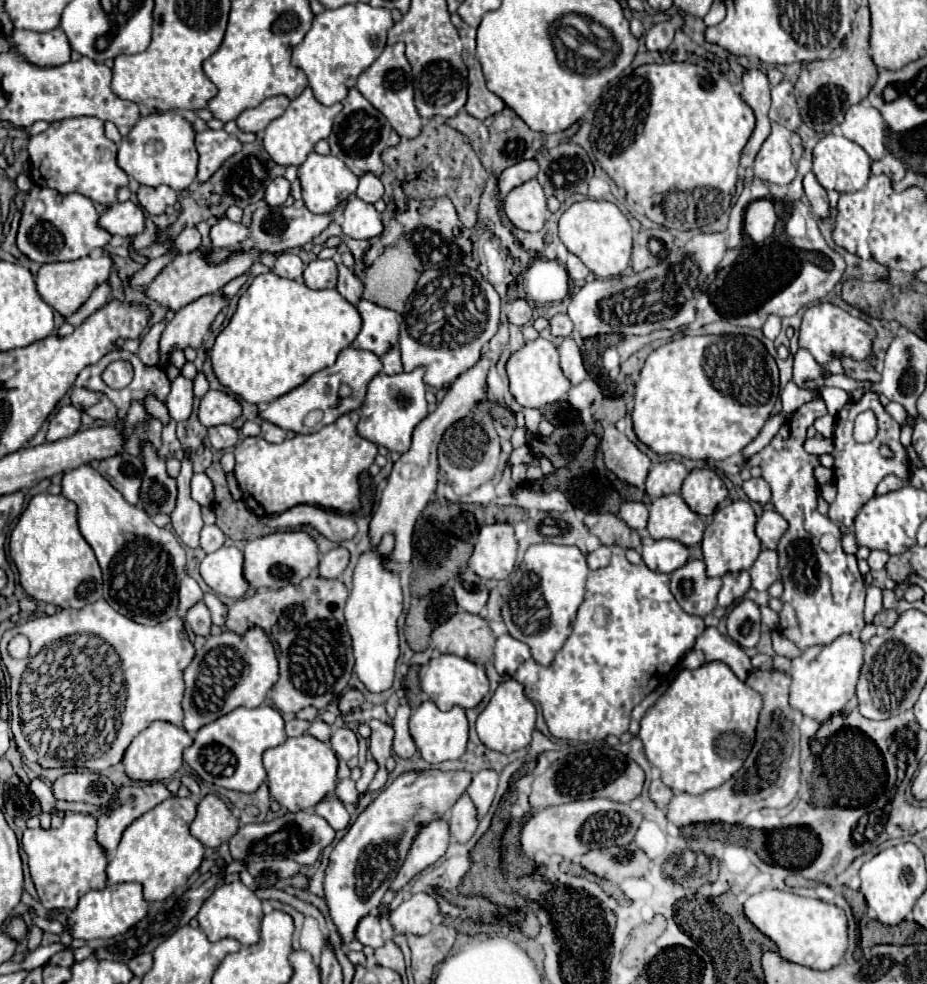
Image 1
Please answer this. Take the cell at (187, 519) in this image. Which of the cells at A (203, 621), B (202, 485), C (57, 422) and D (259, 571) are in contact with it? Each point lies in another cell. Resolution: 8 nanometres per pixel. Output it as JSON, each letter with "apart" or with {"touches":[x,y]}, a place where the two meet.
{"A":"apart","B":{"touches":[190,494]},"C":"apart","D":"apart"}

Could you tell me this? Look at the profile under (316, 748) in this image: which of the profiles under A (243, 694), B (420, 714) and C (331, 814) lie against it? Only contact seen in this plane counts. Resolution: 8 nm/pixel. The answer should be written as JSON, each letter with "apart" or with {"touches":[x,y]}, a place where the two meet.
{"A":"apart","B":"apart","C":{"touches":[321,799]}}

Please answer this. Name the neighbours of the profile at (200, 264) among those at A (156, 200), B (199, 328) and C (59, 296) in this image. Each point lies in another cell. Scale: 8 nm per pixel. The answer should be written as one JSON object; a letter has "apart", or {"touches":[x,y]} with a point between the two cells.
{"A":"apart","B":{"touches":[196,299]},"C":"apart"}

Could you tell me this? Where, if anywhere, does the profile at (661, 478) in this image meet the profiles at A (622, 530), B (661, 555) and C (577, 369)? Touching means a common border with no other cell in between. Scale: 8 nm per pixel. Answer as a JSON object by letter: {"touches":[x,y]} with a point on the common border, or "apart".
{"A":"apart","B":"apart","C":"apart"}

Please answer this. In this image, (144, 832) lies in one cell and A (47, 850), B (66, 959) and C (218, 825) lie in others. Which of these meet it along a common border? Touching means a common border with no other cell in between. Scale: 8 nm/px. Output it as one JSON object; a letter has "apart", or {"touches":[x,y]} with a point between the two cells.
{"A":{"touches":[105,870]},"B":"apart","C":{"touches":[189,828]}}

